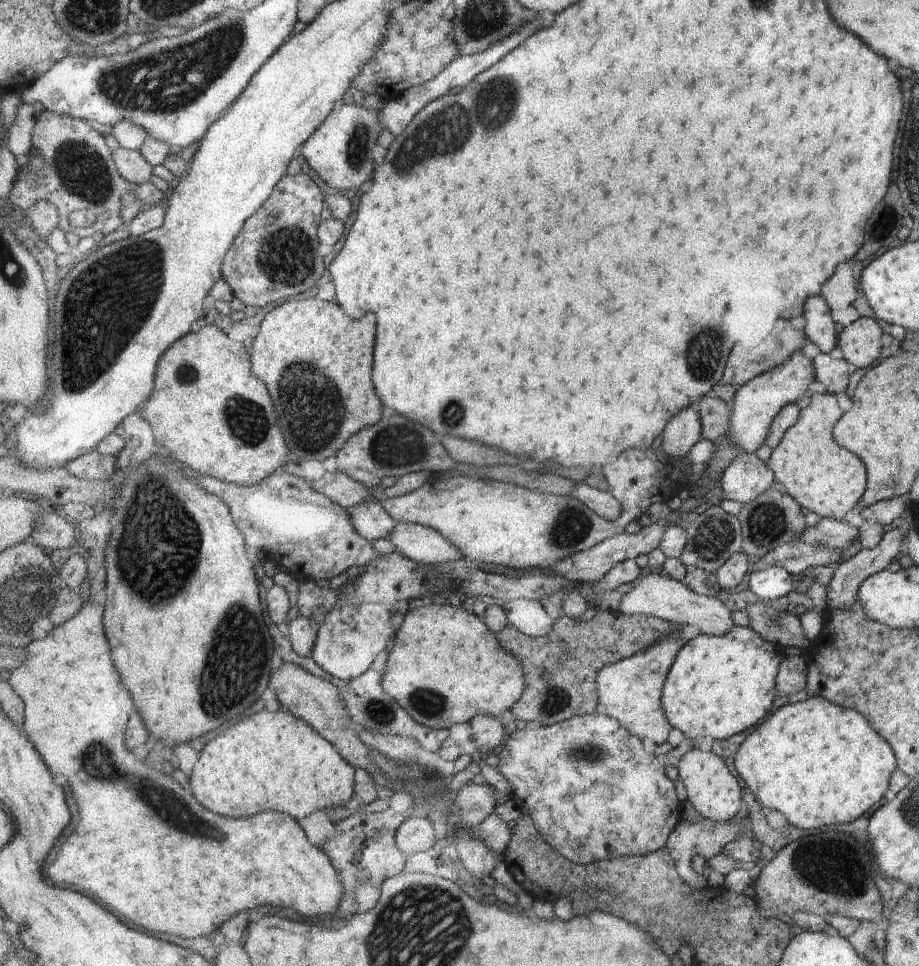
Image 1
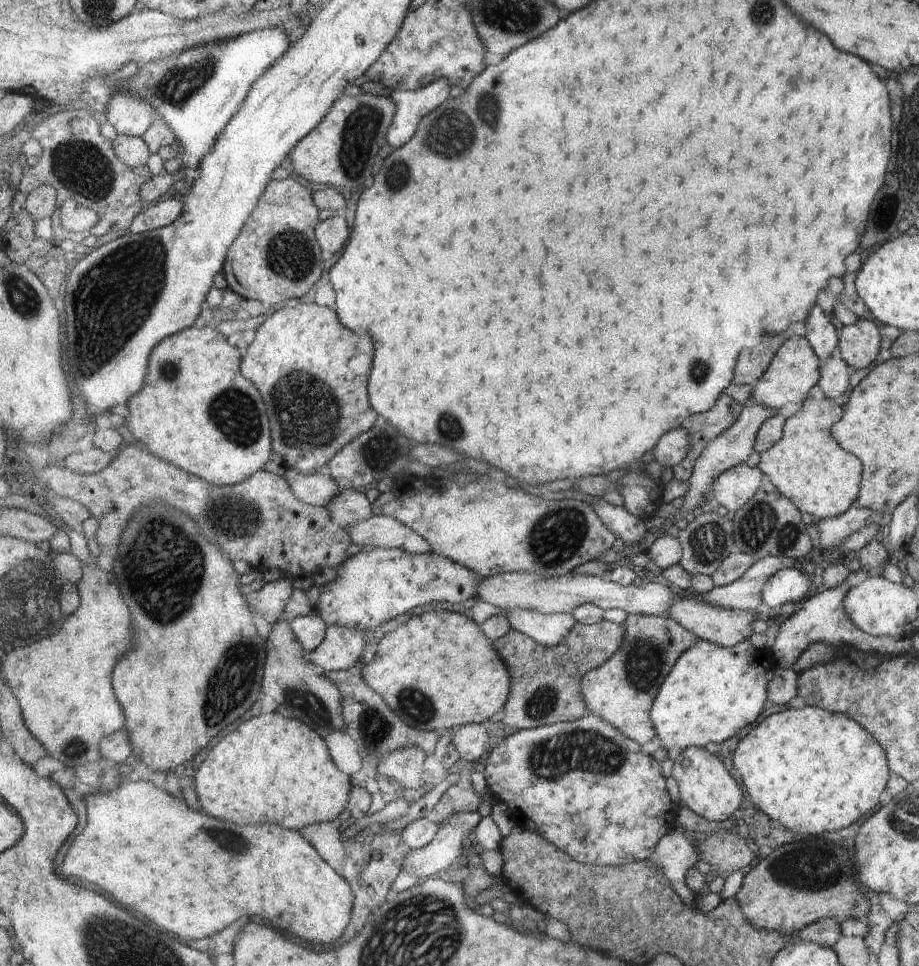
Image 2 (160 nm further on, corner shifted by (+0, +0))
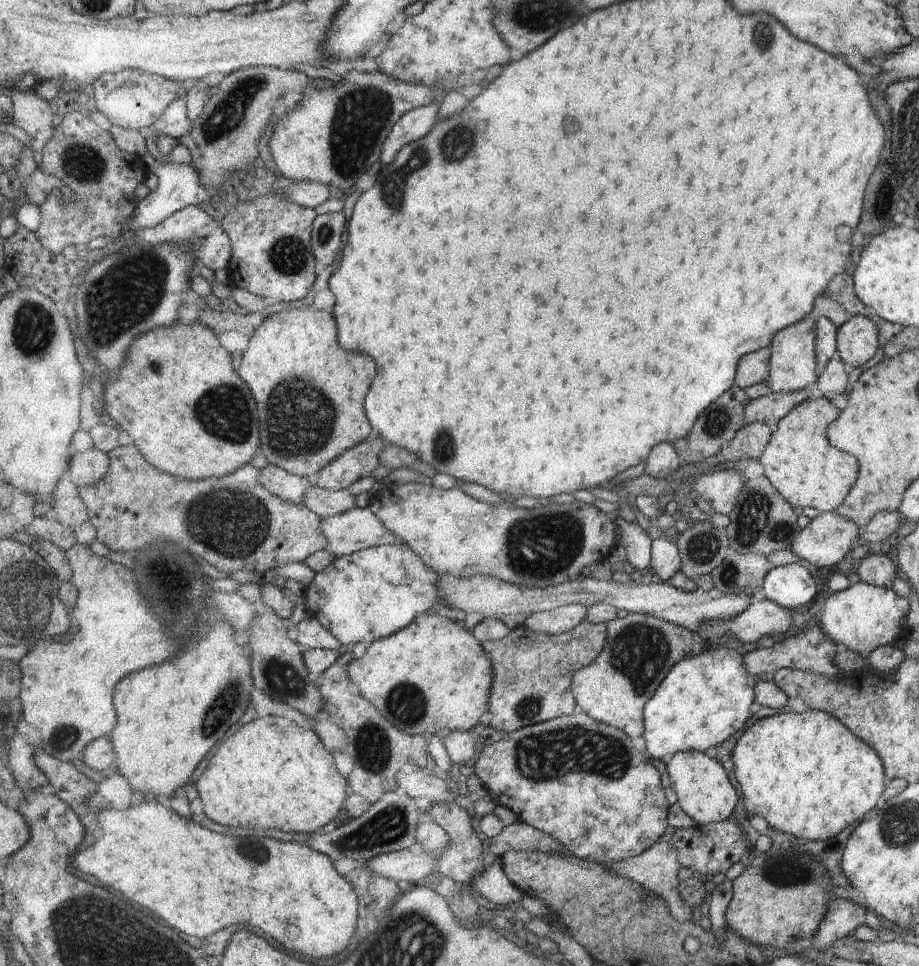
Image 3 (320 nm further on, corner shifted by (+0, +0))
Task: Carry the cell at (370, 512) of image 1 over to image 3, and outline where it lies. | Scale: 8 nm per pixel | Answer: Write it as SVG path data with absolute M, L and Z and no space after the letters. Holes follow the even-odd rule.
M313 483L313 486L305 491L304 504L324 519L355 508L354 497L347 489L332 491Z

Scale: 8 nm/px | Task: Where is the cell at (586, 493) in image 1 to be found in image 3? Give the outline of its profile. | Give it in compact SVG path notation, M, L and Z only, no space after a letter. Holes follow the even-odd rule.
M619 516L616 523L619 525L621 545L625 548L627 560L635 570L648 570L652 563L652 541L645 529L636 522L627 522Z

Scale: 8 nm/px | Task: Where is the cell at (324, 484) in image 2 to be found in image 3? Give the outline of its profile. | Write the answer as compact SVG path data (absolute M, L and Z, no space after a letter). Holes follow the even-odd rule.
M271 464L260 469L260 483L271 494L297 504L304 504L305 491L313 486L308 477L291 474L285 469Z

